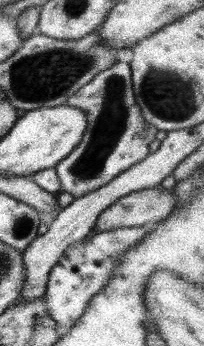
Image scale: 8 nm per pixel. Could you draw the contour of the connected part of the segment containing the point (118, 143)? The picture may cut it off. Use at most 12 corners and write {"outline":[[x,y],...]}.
{"outline":[[116,62],[67,98],[88,125],[55,166],[80,198],[150,154],[131,66]]}

